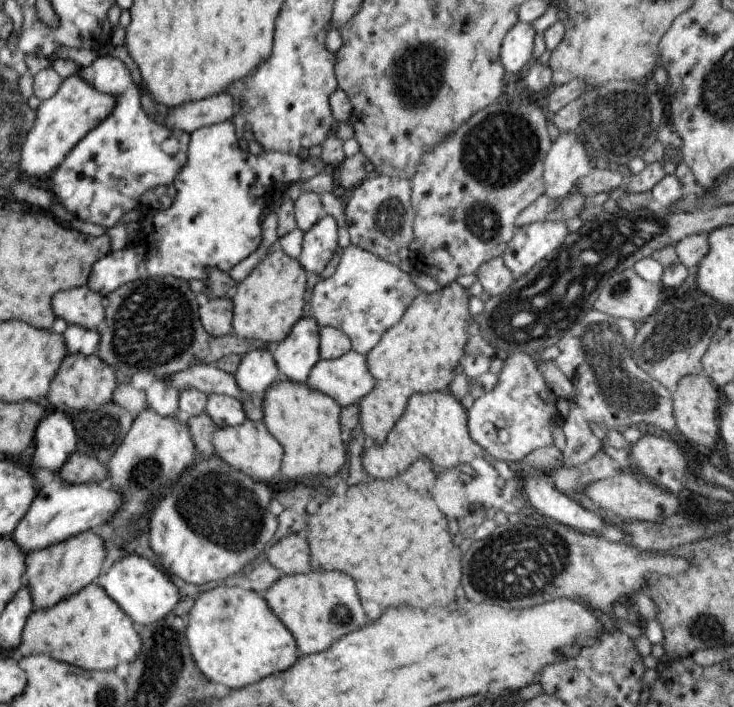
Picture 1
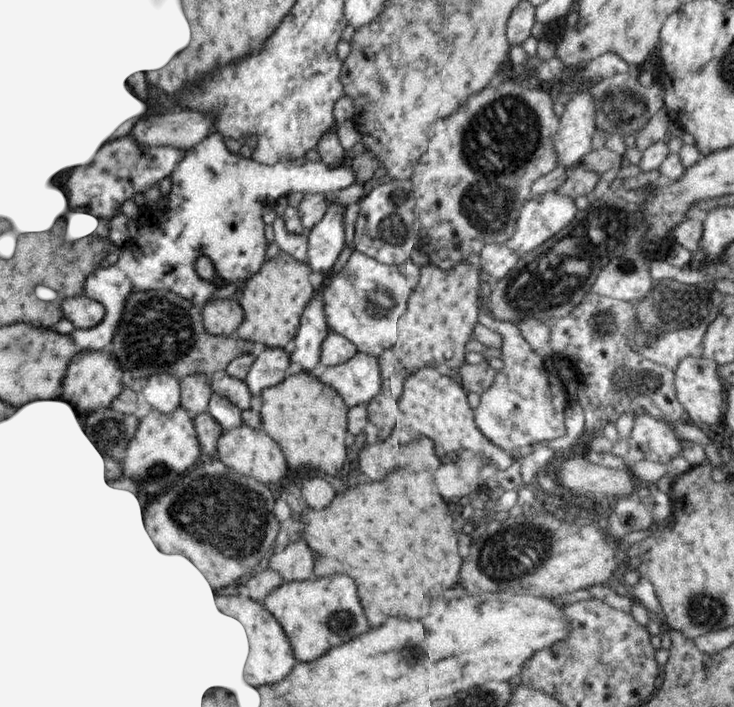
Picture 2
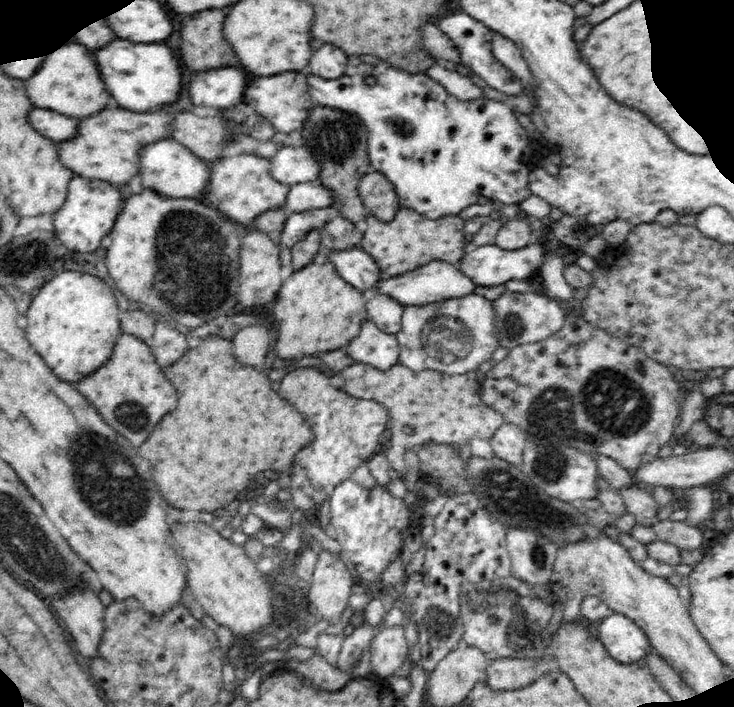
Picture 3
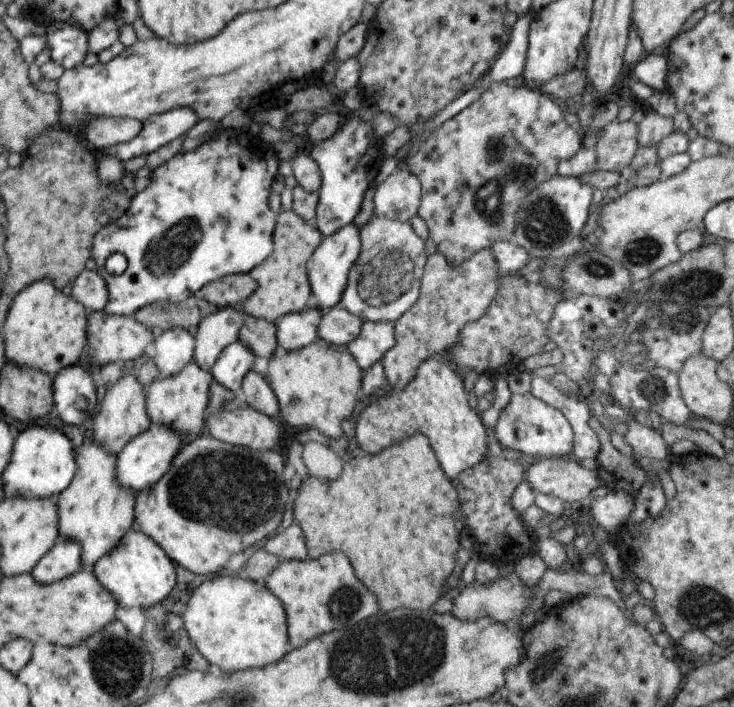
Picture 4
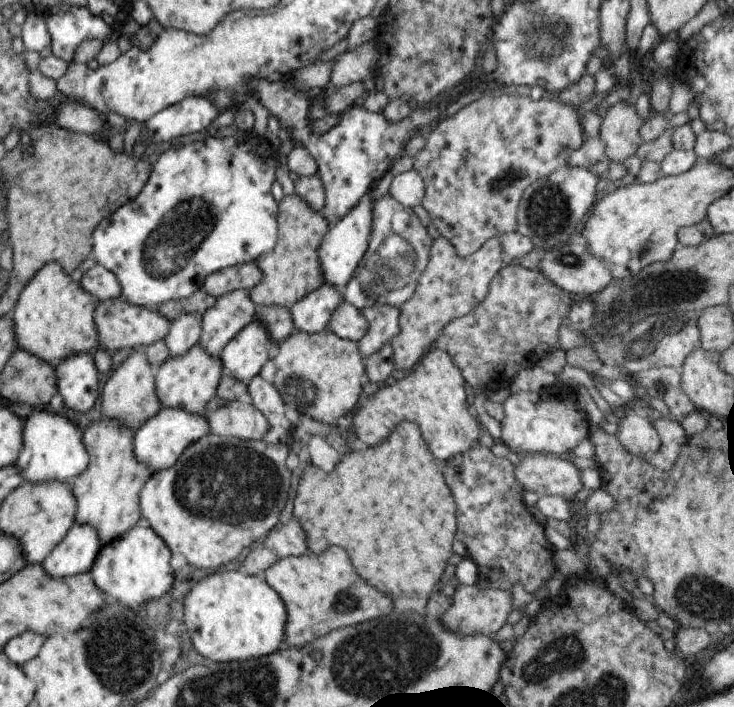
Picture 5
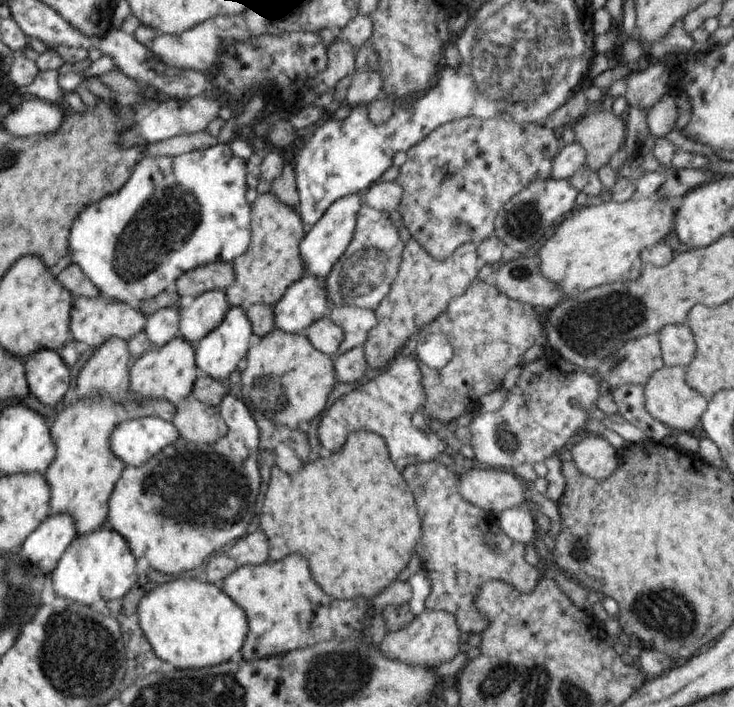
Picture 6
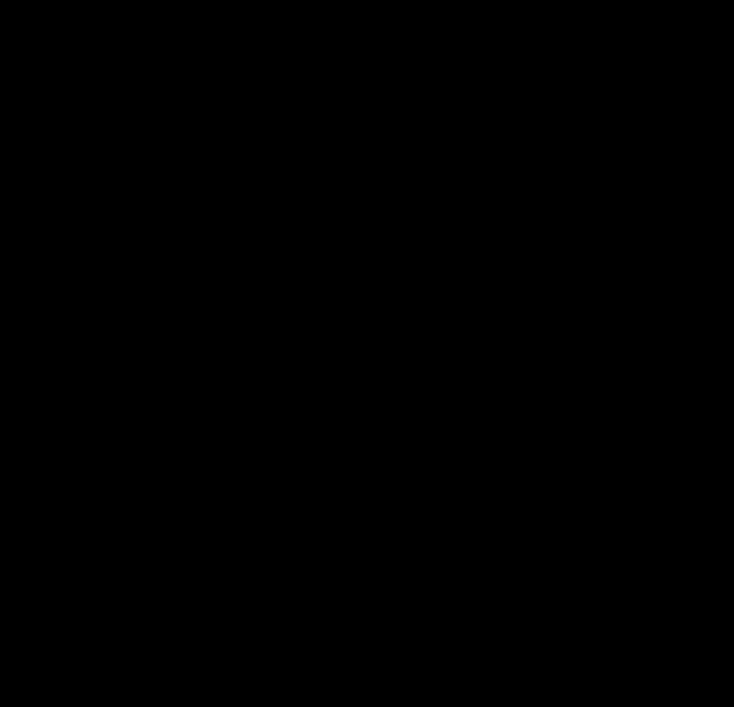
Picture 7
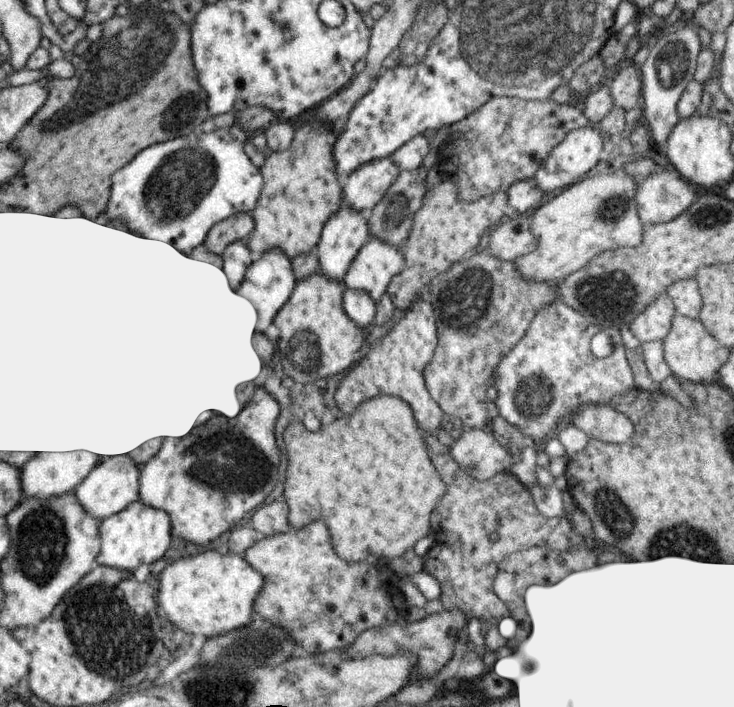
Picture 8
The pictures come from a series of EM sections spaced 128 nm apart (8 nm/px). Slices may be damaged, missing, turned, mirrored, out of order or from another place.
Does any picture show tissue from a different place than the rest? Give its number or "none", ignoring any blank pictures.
none

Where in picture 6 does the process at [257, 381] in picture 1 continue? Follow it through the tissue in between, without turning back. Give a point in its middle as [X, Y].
[306, 301]

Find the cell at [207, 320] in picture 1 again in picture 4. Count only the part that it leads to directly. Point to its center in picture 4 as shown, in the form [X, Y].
[232, 290]

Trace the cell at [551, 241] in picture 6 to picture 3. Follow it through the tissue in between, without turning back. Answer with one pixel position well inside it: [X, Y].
[600, 567]

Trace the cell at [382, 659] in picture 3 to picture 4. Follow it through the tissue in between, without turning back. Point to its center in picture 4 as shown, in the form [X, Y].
[645, 441]

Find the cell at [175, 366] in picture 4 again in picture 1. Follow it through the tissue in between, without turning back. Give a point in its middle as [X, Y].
[162, 397]

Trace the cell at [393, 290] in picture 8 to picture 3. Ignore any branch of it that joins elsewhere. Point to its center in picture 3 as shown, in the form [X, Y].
[423, 407]

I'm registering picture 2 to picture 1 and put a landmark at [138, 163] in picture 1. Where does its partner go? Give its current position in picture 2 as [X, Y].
[138, 175]

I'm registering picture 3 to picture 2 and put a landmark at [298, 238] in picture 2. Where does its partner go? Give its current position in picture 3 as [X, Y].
[471, 238]

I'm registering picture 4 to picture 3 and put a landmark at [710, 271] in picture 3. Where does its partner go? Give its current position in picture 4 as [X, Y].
[414, 14]

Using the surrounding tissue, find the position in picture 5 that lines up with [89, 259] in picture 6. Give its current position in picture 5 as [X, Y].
[121, 251]

